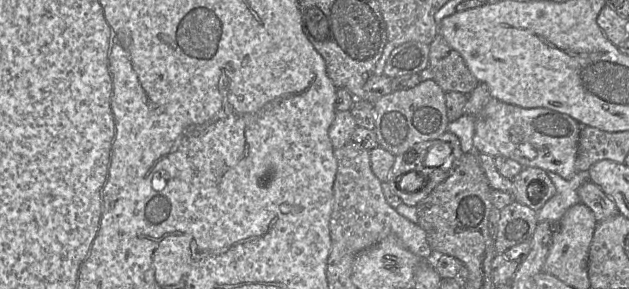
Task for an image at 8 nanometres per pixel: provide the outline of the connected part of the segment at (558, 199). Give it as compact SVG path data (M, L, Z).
M554 172L546 173L555 186L556 193L537 211L537 220L556 224L570 207L580 203L578 189L584 182L589 181L589 173L576 172L571 180L565 180Z

